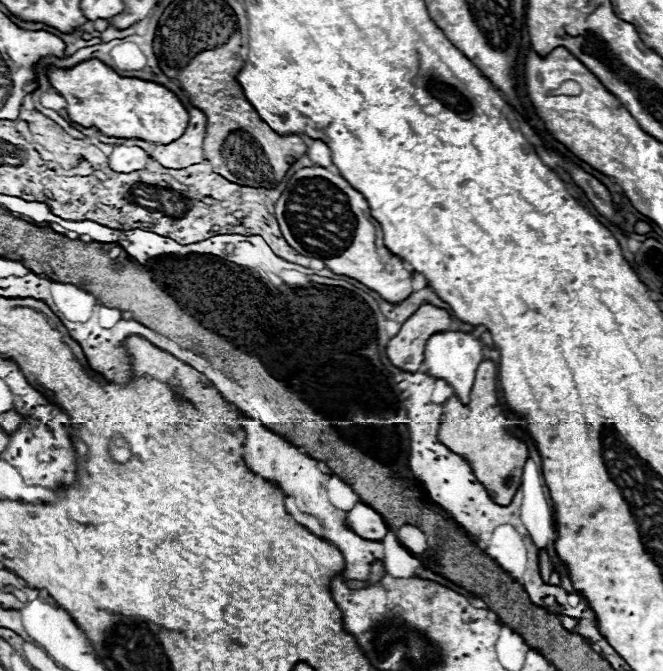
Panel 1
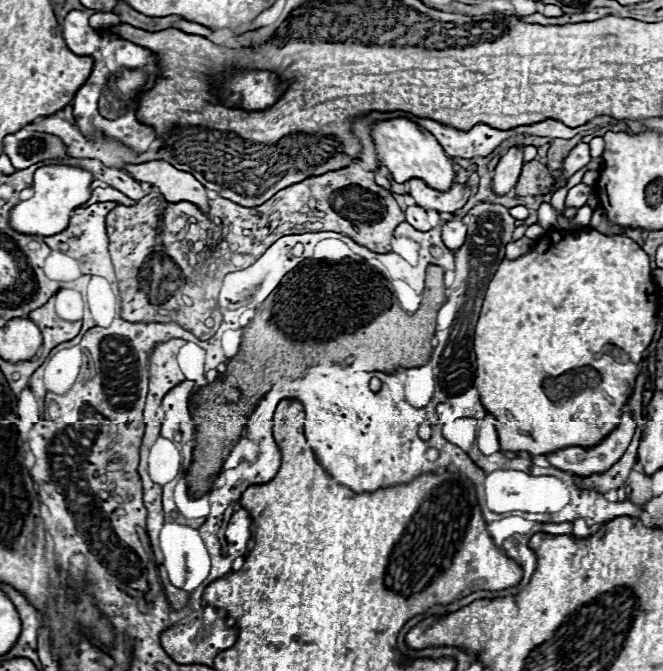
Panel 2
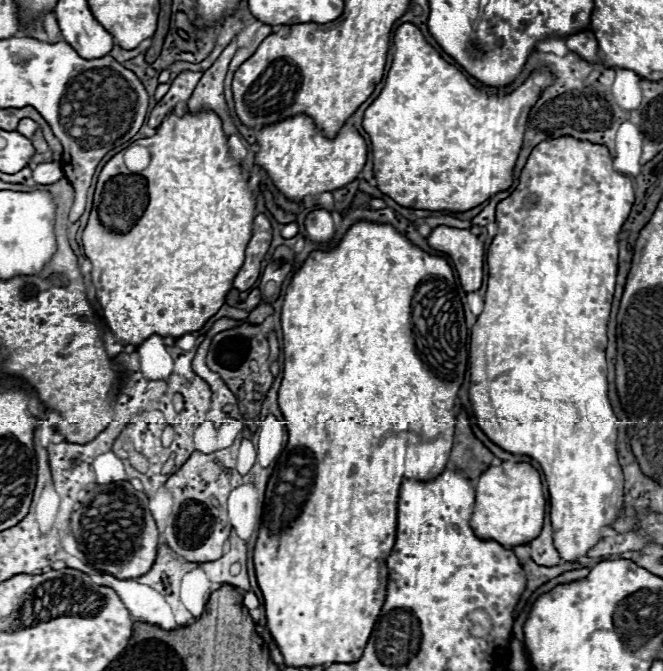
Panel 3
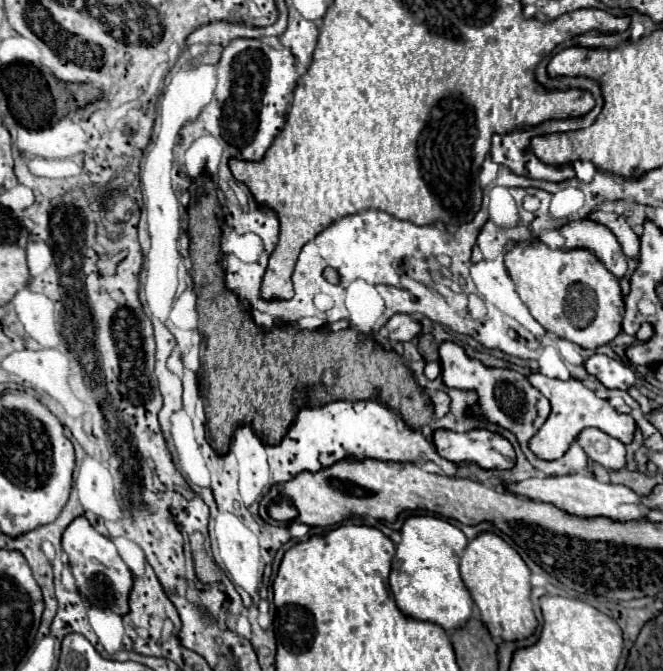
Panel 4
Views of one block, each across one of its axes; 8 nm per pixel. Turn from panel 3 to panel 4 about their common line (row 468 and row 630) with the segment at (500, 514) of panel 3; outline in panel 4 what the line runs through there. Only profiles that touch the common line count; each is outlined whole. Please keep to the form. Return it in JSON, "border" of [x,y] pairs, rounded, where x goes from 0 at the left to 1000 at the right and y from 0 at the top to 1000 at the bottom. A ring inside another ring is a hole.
{"border":[[[733,793],[709,805],[694,835],[694,855],[742,951],[775,957],[805,945],[811,924],[799,897],[799,849],[781,823],[769,817],[754,799]]]}

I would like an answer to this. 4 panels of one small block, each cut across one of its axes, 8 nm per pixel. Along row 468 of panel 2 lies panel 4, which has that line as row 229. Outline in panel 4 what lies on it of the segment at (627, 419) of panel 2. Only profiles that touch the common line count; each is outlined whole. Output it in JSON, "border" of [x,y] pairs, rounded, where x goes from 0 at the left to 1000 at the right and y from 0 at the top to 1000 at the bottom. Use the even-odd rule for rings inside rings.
{"border":[[[872,328],[848,337],[845,349],[854,355],[857,373],[890,373],[929,414],[938,414],[944,408],[944,382],[929,352],[914,337],[893,328]]]}

